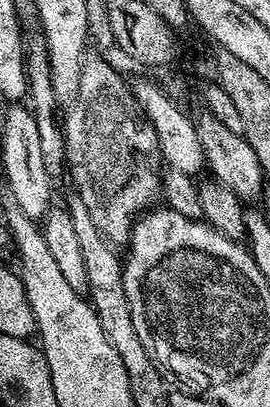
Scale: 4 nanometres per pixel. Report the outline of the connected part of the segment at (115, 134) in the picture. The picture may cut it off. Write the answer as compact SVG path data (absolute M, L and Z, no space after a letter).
M90 57L82 68L79 76L79 88L76 96L74 96L69 110L63 114L63 131L65 136L65 163L67 165L68 175L73 176L73 184L77 188L75 190L76 197L83 200L83 204L87 204L87 212L91 212L91 220L95 220L95 228L99 228L99 232L111 244L128 243L129 235L133 233L133 223L137 221L142 212L148 211L154 205L156 198L162 197L162 171L163 159L159 148L159 140L155 136L155 130L142 115L141 108L137 104L137 97L134 96L130 83L124 82L107 63L101 58Z

